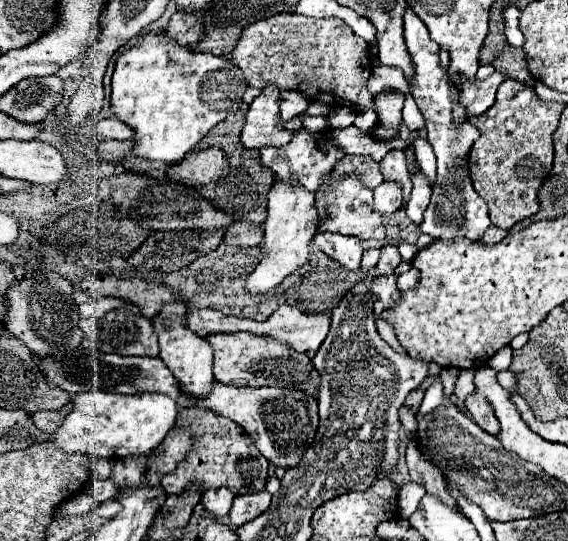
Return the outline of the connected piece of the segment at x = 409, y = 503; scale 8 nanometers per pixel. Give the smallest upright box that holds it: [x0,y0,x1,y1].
[399,482,425,516]

